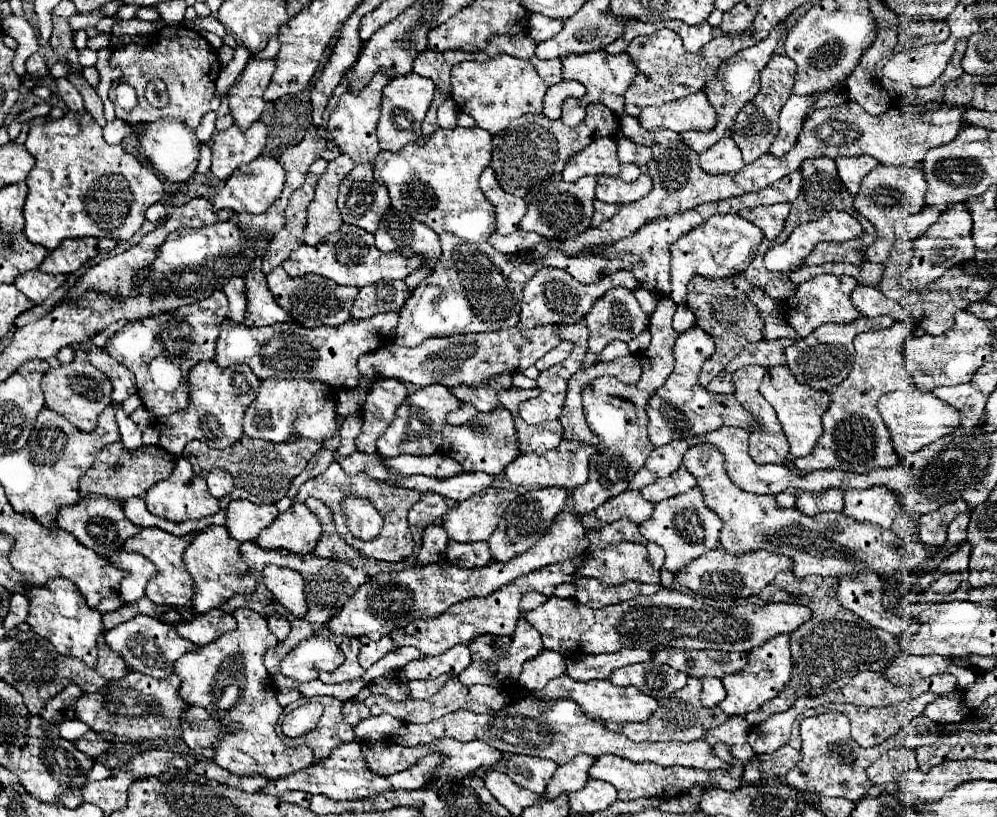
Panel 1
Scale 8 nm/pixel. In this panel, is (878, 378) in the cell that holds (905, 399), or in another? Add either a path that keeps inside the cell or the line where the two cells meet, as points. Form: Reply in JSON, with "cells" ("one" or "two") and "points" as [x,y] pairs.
{"cells":"two","points":[[901,458],[892,446],[890,431],[878,410],[877,403],[883,395],[890,392],[914,389],[915,387]]}

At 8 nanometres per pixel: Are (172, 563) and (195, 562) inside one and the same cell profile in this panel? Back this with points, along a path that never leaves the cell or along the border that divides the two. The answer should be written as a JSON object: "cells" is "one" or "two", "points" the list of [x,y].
{"cells":"two","points":[[191,605],[191,593],[193,593],[194,585],[191,581],[190,573],[186,570],[186,565],[183,563],[183,555],[192,541],[192,536]]}

